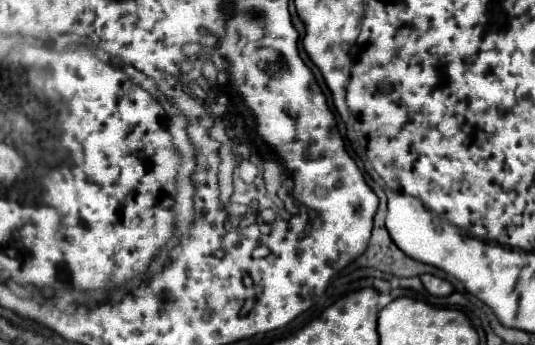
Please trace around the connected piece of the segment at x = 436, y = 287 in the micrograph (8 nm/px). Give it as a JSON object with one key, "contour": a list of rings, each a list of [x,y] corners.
{"contour":[[[422,274],[420,276],[424,288],[432,294],[432,296],[450,296],[454,292],[452,284],[448,280],[442,280],[438,276],[432,276],[432,274]]]}

